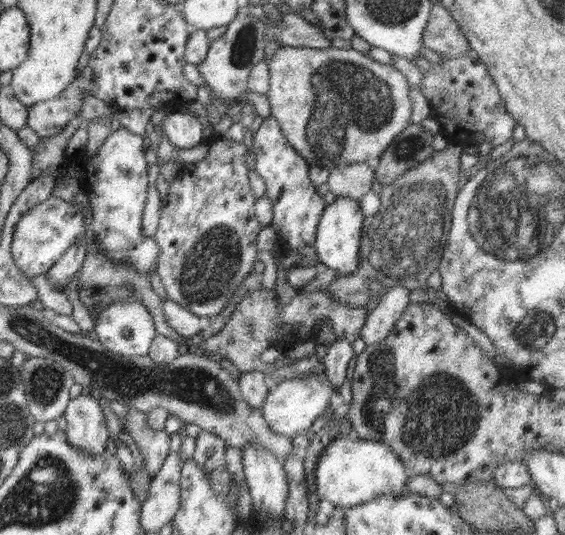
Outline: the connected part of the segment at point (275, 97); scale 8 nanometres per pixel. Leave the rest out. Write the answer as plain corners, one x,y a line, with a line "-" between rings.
284,46
271,59
266,60
269,69
269,90
267,98
271,107
271,115
280,124
281,132
287,142
295,148
309,164
318,164
325,168
343,166
353,163
374,163
379,155
390,145
390,142
412,122
412,102
408,96
409,81
391,64
381,64
373,58
363,55
354,49
306,49
306,47

